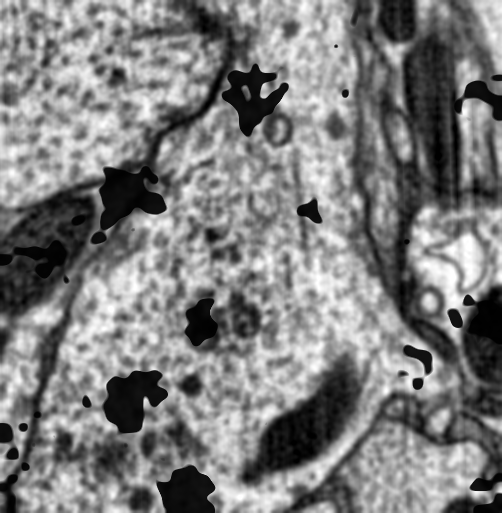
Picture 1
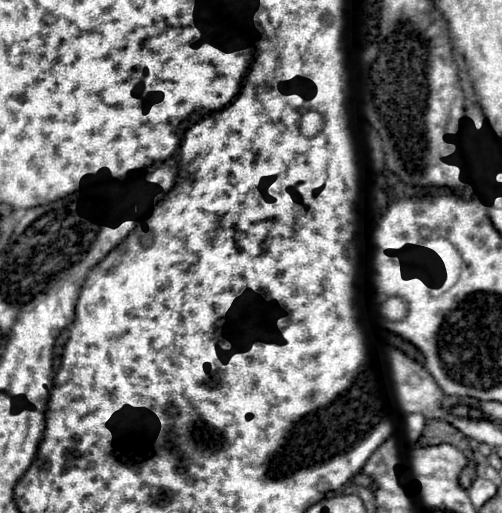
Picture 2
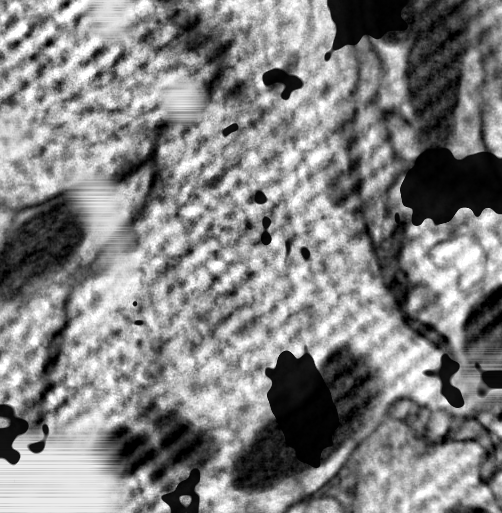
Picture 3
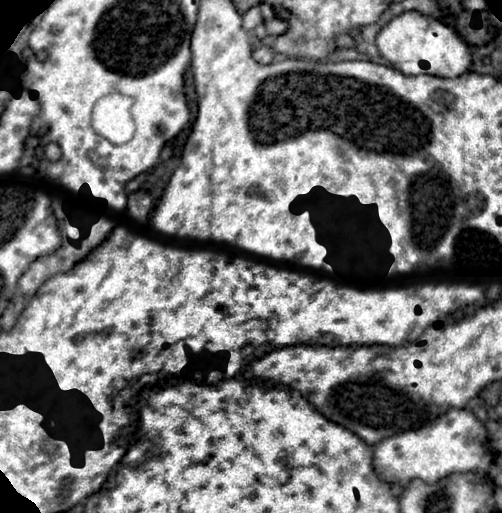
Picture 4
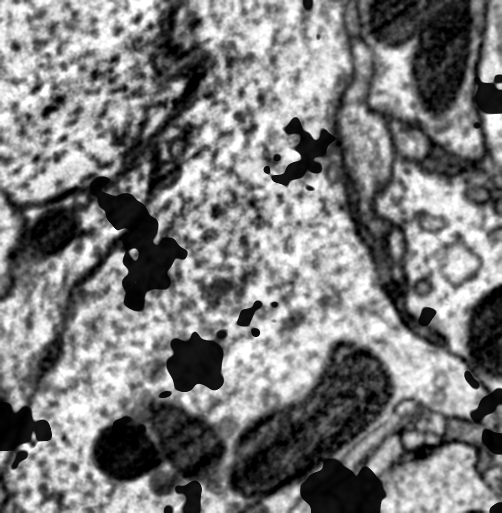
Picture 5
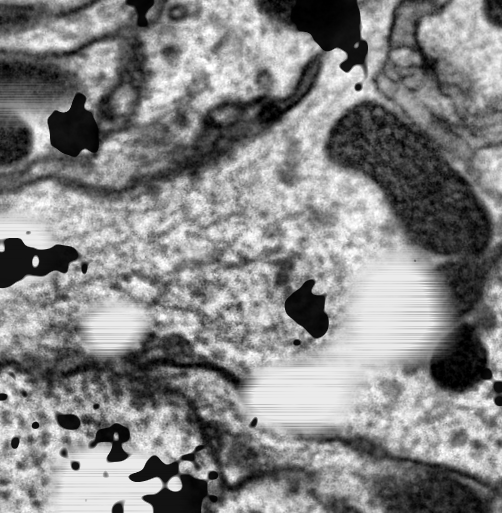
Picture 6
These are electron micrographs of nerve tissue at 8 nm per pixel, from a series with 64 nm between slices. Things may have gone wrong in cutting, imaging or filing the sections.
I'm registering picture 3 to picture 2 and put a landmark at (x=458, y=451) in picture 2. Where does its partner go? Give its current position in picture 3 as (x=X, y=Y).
(x=481, y=447)

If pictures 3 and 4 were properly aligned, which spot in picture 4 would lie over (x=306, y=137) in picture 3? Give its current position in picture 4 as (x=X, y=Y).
(x=129, y=270)

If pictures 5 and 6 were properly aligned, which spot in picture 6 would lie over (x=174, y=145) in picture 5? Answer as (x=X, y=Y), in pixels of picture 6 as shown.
(x=148, y=344)

